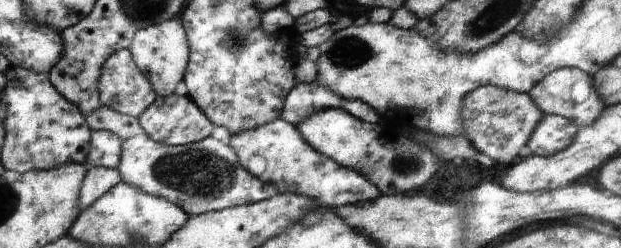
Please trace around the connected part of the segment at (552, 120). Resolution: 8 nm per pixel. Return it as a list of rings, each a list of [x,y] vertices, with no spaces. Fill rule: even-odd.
[[[544,114],[529,142],[529,151],[536,156],[549,157],[567,149],[576,139],[579,125],[565,116]]]

